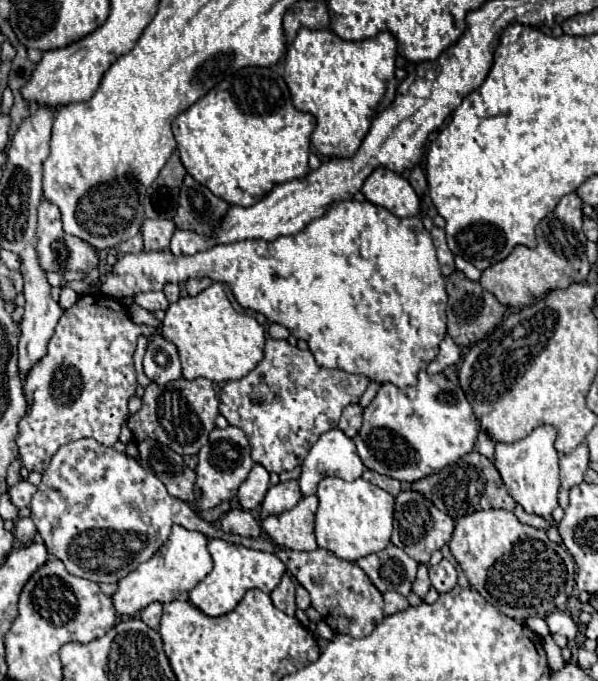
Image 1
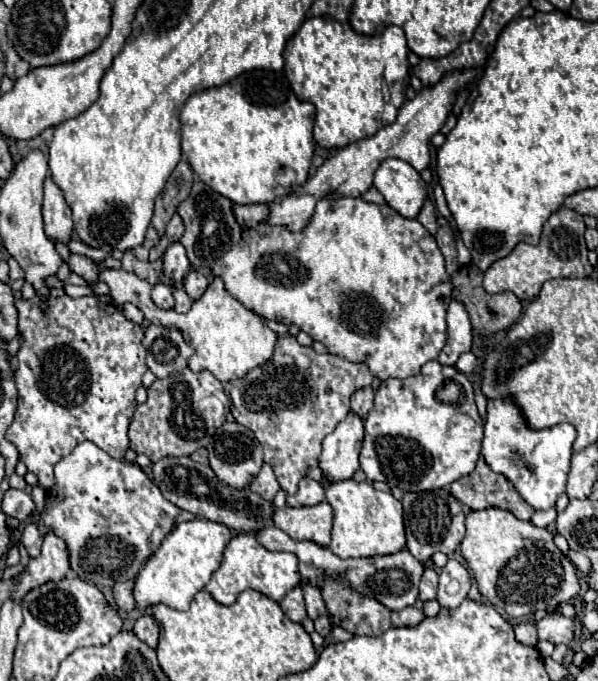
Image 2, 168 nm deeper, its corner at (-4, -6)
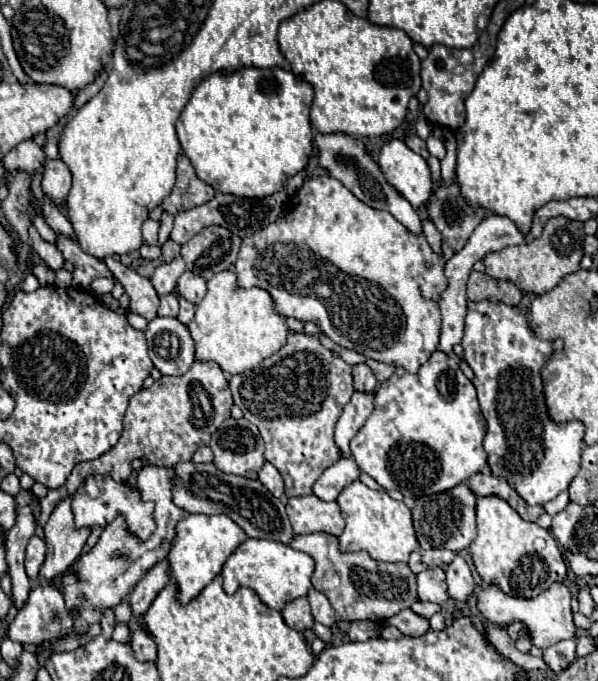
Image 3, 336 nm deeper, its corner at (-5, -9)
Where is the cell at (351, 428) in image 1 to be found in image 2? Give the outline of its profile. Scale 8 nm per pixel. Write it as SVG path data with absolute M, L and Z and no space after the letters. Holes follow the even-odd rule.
M363 388L363 390L357 390L351 398L351 412L355 412L359 418L367 418L367 412L373 408L373 388Z

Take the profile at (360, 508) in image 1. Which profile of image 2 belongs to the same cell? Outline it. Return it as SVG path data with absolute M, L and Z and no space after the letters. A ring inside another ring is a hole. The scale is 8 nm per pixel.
M343 480L333 482L329 488L325 488L325 496L333 508L333 530L329 550L335 556L355 558L355 556L395 554L405 548L403 508L401 502L391 496L391 492L375 490L367 482Z

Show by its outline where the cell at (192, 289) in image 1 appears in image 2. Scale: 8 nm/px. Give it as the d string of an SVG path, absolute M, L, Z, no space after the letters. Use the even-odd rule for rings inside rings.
M191 270L187 274L187 278L185 278L185 292L189 294L191 300L201 298L203 292L207 290L207 286L209 286L209 280L201 272L197 272L197 270Z

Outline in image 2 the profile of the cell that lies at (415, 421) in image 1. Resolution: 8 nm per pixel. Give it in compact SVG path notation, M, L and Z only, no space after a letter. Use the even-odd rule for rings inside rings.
M437 360L427 362L419 376L397 380L389 378L381 382L375 394L375 406L365 420L365 440L359 454L361 470L373 482L385 482L389 488L401 488L405 492L427 492L449 486L461 476L475 470L475 462L483 442L483 420L475 408L475 392L471 380L453 366L441 366Z

